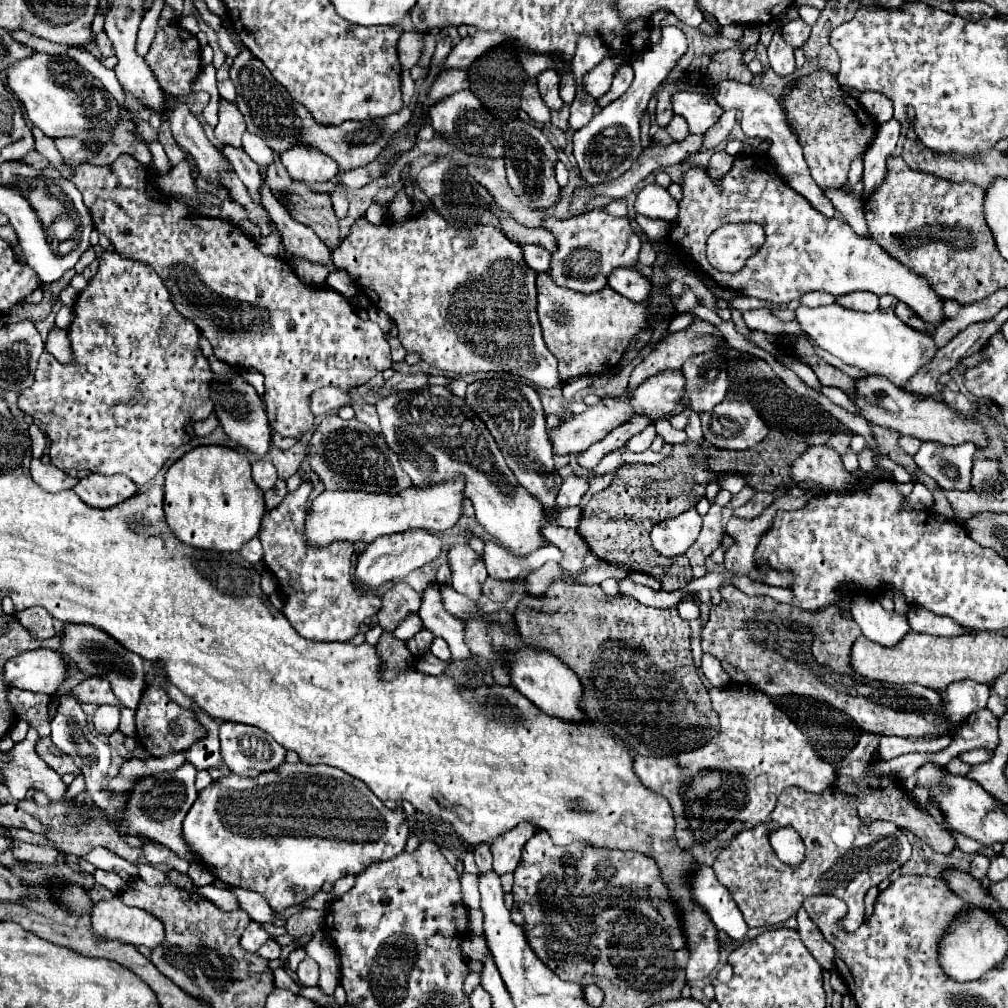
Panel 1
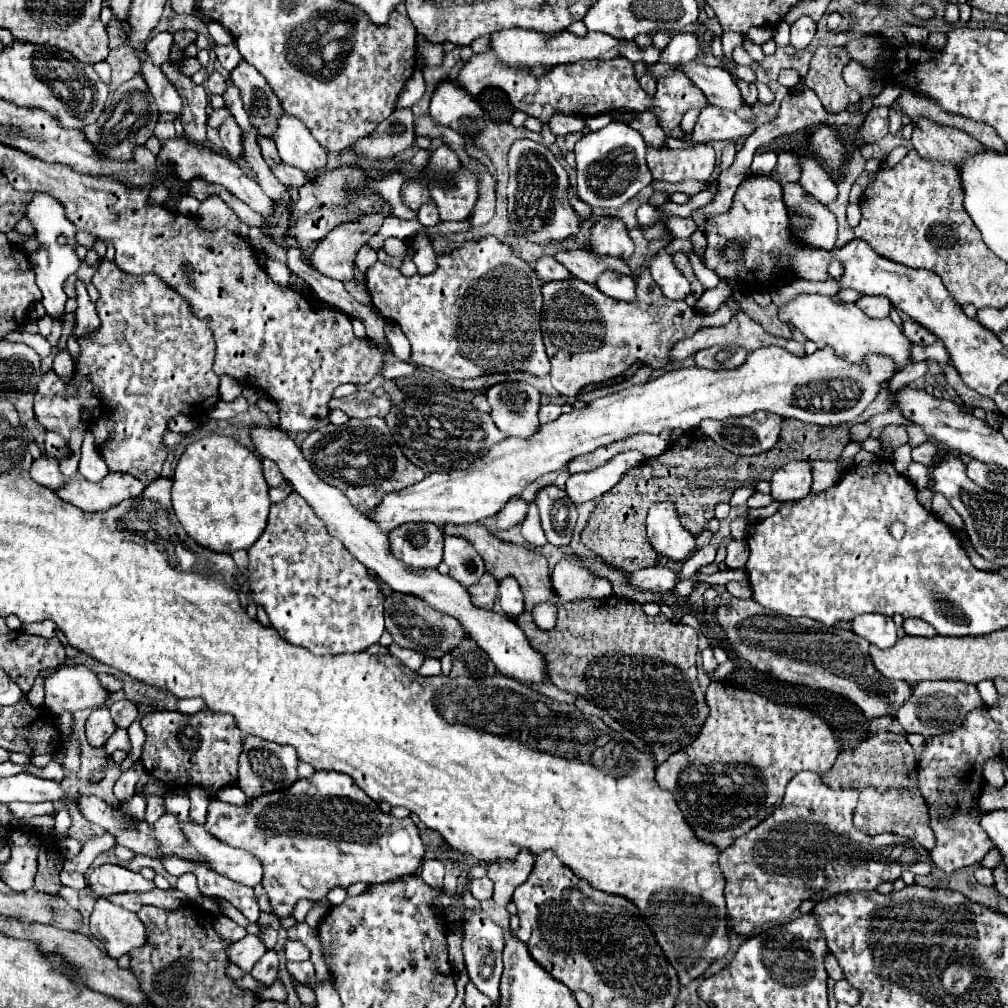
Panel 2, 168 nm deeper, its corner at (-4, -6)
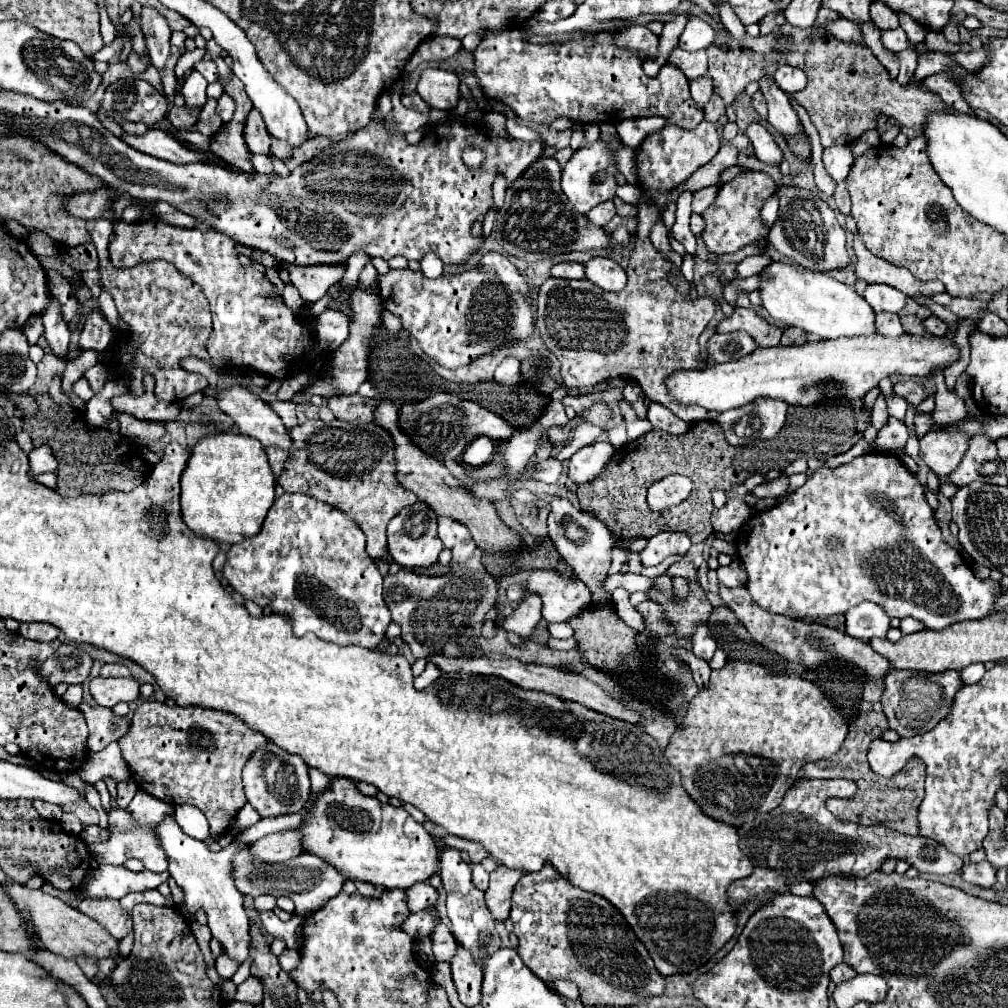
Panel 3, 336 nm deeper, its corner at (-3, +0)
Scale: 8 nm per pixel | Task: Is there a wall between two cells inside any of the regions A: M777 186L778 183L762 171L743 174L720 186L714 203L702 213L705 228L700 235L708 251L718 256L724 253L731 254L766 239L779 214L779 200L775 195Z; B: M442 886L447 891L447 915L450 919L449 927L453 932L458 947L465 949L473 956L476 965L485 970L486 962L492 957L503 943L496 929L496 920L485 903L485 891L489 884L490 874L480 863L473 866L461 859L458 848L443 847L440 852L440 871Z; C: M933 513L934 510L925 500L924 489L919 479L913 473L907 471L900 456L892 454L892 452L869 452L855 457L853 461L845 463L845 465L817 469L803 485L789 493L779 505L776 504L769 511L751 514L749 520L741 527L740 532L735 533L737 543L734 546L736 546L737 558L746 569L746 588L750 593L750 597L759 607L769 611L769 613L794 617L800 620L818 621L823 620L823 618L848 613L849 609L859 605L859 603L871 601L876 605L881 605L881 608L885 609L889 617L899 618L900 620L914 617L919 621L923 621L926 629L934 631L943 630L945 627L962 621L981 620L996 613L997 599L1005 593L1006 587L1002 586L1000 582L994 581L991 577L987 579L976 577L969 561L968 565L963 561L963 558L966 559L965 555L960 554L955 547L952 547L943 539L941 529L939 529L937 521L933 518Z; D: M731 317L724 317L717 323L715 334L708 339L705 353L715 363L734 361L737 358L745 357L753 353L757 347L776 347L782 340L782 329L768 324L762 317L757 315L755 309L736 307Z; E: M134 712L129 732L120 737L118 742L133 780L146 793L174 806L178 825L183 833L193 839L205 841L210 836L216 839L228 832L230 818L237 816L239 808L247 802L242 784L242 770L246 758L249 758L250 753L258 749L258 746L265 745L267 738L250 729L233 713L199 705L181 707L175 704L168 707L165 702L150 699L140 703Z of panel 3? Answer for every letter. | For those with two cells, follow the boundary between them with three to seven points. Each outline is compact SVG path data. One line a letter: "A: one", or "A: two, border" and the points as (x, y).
A: two, border (774, 192), (764, 202), (760, 210), (760, 218), (769, 229)
B: two, border (472, 866), (471, 882), (484, 891)
C: one
D: two, border (715, 332), (744, 331), (758, 345)
E: two, border (174, 806), (184, 803), (196, 806), (207, 819), (210, 835)

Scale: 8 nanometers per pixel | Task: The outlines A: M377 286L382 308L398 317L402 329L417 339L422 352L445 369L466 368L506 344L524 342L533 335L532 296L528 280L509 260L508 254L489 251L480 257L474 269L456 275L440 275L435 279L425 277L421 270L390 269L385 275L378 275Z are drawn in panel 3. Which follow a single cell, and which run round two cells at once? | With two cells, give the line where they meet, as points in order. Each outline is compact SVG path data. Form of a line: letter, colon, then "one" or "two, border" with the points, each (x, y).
A: one

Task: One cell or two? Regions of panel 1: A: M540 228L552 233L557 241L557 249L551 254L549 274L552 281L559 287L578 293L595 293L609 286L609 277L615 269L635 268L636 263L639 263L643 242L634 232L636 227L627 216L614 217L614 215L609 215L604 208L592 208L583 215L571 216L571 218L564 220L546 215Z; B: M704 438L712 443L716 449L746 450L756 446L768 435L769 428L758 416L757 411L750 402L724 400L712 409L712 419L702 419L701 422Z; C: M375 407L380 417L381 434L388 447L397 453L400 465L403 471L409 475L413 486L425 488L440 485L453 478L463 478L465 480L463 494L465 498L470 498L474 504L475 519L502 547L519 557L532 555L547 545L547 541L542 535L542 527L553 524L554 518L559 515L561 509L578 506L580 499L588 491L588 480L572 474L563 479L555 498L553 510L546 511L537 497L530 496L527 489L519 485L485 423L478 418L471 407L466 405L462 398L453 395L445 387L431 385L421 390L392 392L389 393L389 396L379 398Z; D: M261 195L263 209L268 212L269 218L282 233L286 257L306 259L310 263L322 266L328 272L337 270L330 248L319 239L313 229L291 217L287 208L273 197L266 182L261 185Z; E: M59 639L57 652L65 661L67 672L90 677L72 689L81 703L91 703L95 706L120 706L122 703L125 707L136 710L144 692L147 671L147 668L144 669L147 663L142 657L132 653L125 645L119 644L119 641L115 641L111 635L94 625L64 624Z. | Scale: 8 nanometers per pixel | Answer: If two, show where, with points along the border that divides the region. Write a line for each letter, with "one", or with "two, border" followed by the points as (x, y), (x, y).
A: one
B: one
C: one
D: one
E: two, border (90, 677), (96, 675), (103, 677), (112, 689), (113, 695), (120, 702)

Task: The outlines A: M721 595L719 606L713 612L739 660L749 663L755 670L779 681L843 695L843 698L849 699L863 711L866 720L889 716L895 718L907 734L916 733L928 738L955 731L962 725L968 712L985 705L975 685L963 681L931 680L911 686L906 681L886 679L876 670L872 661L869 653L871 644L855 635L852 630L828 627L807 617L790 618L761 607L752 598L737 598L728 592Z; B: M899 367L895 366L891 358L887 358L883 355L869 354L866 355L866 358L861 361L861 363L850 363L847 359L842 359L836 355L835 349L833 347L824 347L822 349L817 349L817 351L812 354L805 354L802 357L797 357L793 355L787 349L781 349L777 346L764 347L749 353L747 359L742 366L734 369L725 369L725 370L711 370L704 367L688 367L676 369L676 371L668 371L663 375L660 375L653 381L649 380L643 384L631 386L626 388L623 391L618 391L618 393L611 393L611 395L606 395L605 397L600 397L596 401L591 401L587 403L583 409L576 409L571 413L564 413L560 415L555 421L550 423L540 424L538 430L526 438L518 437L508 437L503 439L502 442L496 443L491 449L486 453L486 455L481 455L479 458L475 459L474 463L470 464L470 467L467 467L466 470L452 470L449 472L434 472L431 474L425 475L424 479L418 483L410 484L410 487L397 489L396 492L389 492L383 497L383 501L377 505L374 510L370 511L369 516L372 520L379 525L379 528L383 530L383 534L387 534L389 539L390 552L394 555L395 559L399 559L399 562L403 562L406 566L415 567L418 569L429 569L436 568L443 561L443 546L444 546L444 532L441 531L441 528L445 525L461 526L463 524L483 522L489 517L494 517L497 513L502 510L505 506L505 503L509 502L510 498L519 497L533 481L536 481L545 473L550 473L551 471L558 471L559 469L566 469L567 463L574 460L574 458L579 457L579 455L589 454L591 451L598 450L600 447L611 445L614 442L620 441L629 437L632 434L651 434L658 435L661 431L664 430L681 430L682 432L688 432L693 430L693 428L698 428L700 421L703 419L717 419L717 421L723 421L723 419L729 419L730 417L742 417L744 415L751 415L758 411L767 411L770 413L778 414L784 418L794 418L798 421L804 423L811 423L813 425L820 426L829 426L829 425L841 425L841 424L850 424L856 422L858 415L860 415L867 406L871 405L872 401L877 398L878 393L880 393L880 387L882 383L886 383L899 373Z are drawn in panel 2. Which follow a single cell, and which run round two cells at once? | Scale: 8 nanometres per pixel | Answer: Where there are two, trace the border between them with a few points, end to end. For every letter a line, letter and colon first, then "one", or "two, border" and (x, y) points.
A: two, border (912, 686), (908, 698), (897, 709), (895, 717)
B: two, border (440, 528), (429, 521), (410, 521), (407, 524), (398, 526), (387, 534)

